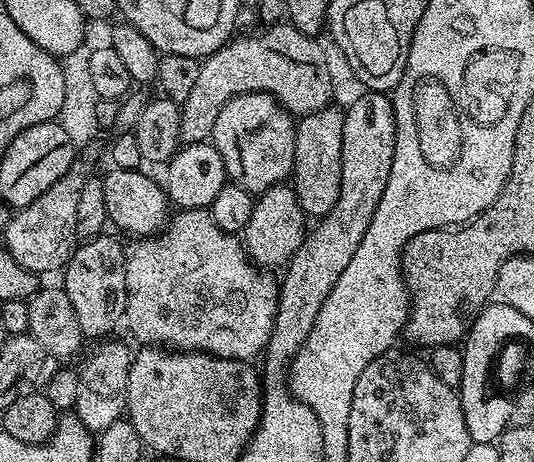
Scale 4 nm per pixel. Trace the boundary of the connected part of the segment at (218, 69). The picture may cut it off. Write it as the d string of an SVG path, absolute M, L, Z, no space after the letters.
M283 24L270 26L259 34L238 37L231 37L226 45L206 57L192 92L188 92L188 100L180 103L183 143L207 141L213 135L220 108L241 94L270 94L294 116L311 114L331 105L334 82L330 79L330 66L311 35L300 32L295 26Z

